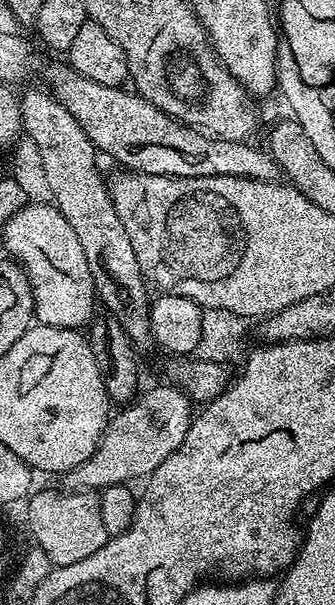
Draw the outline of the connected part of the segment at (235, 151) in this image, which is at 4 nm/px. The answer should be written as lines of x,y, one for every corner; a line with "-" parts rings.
69,65
64,66
63,75
52,79
49,87
59,103
80,123
92,145
103,155
112,155
117,162
124,163
132,172
144,171
181,179
232,175
264,181
274,180
280,174
279,164
266,150
239,143
243,141
208,137
167,115
162,107
153,105
142,95
123,91
127,89
122,86
110,87
89,81
89,77
77,73

